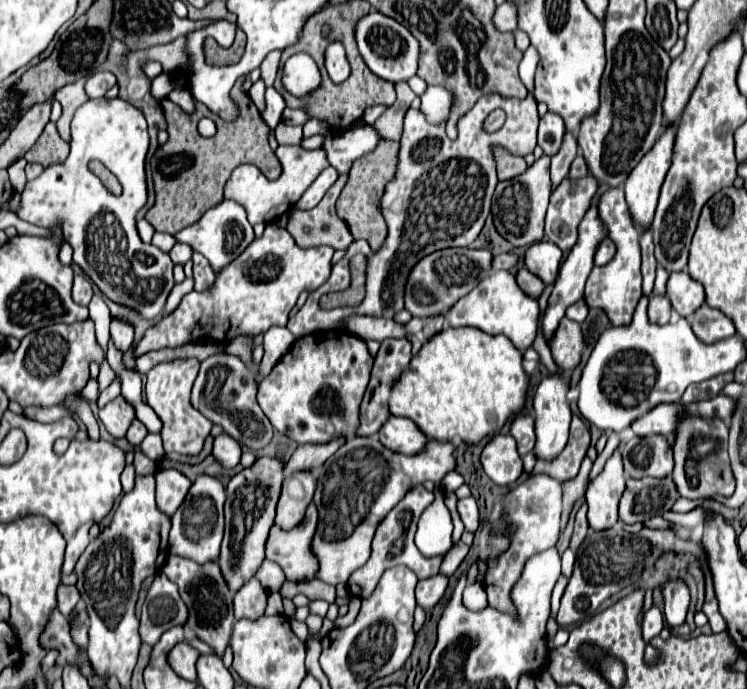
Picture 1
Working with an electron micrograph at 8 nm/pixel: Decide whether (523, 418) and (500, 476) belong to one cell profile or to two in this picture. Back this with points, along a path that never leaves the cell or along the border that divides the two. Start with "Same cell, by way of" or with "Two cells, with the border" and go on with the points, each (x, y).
Two cells, with the border (509, 434), (511, 434), (515, 438), (517, 451), (519, 452), (519, 455), (522, 458)

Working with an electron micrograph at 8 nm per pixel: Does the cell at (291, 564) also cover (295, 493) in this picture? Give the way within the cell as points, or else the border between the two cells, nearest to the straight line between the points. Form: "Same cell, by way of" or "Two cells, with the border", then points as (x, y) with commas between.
Two cells, with the border (274, 524), (278, 524), (278, 526), (282, 527), (284, 530), (291, 530), (292, 528), (295, 528), (304, 519), (306, 509), (312, 502)

